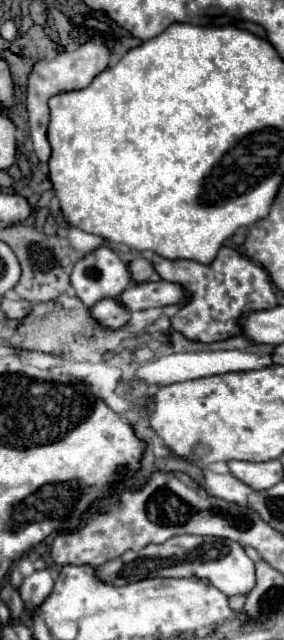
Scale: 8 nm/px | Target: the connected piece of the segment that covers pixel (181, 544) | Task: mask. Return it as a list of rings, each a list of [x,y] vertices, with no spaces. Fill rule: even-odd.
[[[179,535],[159,545],[147,545],[141,551],[127,551],[121,557],[95,567],[95,577],[107,585],[127,585],[147,577],[203,577],[209,579],[227,597],[247,595],[255,587],[255,563],[243,547],[231,539]]]

